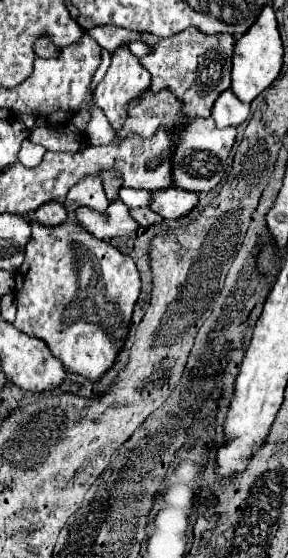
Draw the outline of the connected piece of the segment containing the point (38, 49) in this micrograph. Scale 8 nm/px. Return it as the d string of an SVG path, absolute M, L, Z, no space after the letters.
M41 35L41 37L35 41L35 55L37 55L37 57L53 59L53 57L59 57L59 53L61 53L61 47L53 45L47 35Z

